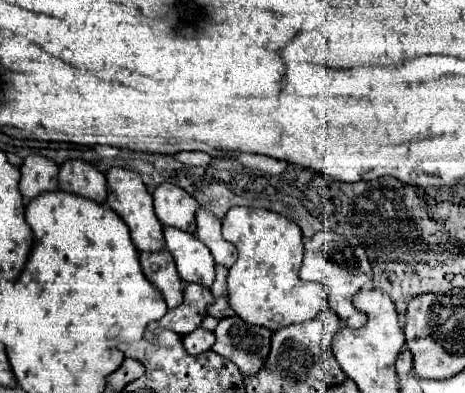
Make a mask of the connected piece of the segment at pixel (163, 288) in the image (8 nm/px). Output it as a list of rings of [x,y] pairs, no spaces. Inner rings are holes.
[[[168,250],[142,252],[140,264],[142,264],[144,276],[162,292],[168,308],[176,308],[178,304],[182,304],[184,282],[180,280],[174,258]]]

